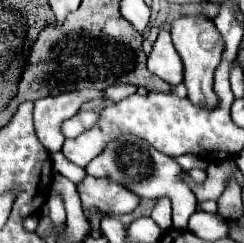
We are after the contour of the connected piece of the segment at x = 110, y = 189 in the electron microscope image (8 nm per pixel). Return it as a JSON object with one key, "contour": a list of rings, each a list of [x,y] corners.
{"contour":[[[86,177],[82,185],[78,185],[78,193],[82,199],[82,205],[94,205],[102,213],[121,215],[132,213],[140,197],[126,189],[124,185],[118,185],[118,181],[110,179],[98,179],[98,177]]]}

